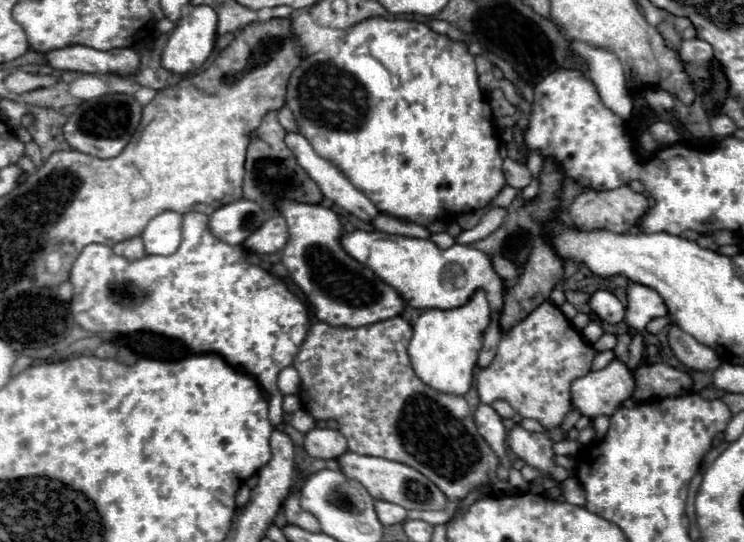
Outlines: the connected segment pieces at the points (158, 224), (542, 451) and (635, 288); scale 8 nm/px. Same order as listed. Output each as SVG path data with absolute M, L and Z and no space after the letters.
M166 212L158 214L142 232L144 248L148 254L170 256L178 250L180 244L180 228L182 228L182 214Z
M514 426L510 430L510 436L508 436L508 446L510 450L524 460L524 464L536 468L540 474L544 476L550 476L558 482L566 480L566 470L560 468L556 462L554 462L554 450L552 450L552 444L554 440L550 440L550 436L542 434L542 432L528 432L520 426Z
M628 282L626 286L626 294L628 294L628 310L626 310L626 322L636 328L636 330L644 330L646 324L652 318L664 316L668 314L664 300L660 298L660 294L644 284L638 282Z

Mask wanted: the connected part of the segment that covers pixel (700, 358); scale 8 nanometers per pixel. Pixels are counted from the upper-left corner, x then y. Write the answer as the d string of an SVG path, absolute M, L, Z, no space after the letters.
M676 328L676 338L670 338L670 348L676 358L692 370L714 370L720 366L720 358L708 346L696 342L690 334Z

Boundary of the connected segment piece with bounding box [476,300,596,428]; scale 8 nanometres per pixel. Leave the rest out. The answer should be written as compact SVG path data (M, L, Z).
M542 302L522 324L516 324L502 336L498 352L490 366L480 368L476 388L480 400L492 404L506 400L520 418L534 418L544 428L558 428L572 410L570 384L590 372L596 350L574 330L572 322L552 302Z

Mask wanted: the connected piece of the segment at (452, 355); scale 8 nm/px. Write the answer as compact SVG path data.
M482 290L476 292L476 296L454 310L426 310L414 324L414 336L410 340L408 346L408 356L412 362L412 368L416 372L416 376L424 382L430 384L430 388L438 390L438 392L446 392L446 394L454 394L454 396L464 396L470 386L472 386L472 372L474 372L474 364L478 358L478 352L482 348L482 334L490 322L490 306L486 302L486 296Z

